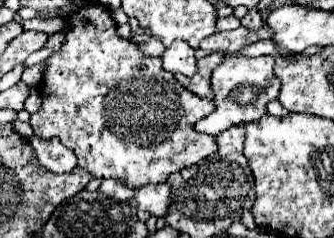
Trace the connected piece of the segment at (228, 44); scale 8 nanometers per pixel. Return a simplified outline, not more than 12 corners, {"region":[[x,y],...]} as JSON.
{"region":[[265,26],[259,32],[215,32],[201,40],[203,50],[237,52],[243,46],[269,38]]}

